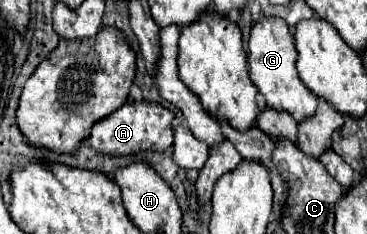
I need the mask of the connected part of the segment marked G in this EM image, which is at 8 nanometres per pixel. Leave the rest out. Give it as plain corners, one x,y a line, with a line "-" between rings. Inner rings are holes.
261,18
251,28
249,38
249,78
253,86
263,94
269,108
291,114
297,122
311,118
317,110
317,98
303,86
297,70
297,50
289,26
281,18

